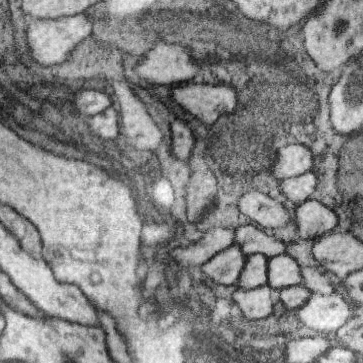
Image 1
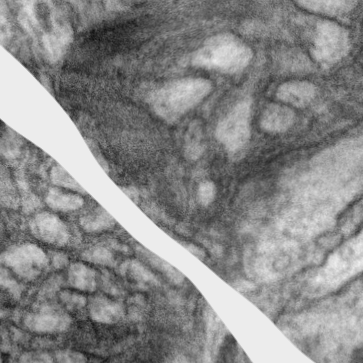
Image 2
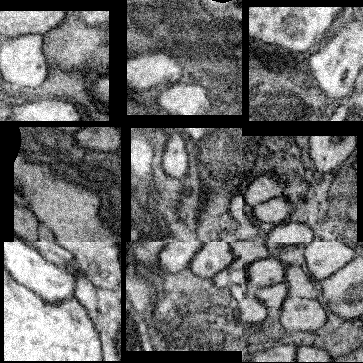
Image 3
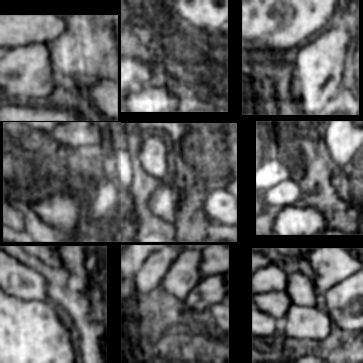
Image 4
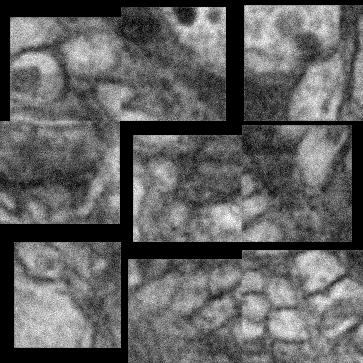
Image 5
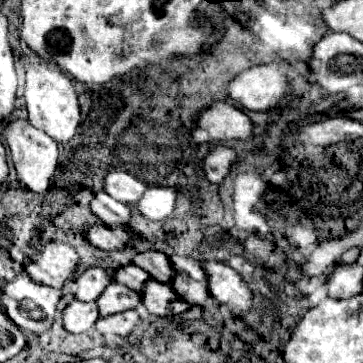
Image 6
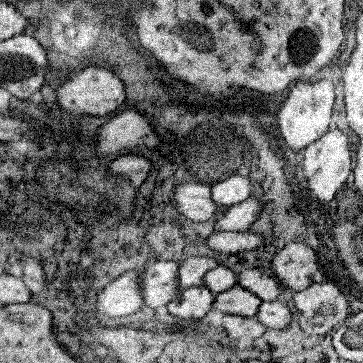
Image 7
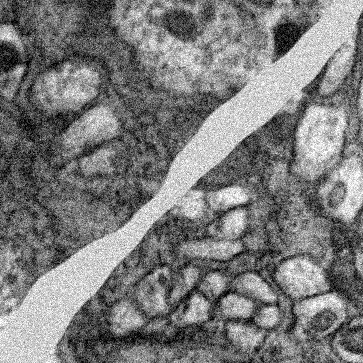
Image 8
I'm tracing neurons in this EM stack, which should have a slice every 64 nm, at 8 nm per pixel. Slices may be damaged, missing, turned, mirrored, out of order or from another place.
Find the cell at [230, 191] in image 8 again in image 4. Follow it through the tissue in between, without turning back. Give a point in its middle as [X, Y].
[273, 173]

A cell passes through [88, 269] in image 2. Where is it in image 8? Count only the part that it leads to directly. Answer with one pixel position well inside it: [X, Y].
[214, 284]

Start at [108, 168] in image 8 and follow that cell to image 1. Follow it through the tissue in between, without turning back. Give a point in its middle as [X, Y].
[184, 139]

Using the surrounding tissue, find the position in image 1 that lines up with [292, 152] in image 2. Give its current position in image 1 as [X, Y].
[81, 162]

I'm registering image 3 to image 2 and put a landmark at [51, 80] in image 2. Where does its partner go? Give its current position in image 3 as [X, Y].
[335, 102]

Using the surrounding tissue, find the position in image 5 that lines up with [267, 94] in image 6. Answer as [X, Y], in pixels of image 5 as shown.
[105, 111]

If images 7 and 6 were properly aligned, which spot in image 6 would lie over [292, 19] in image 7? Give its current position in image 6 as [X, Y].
[70, 19]

